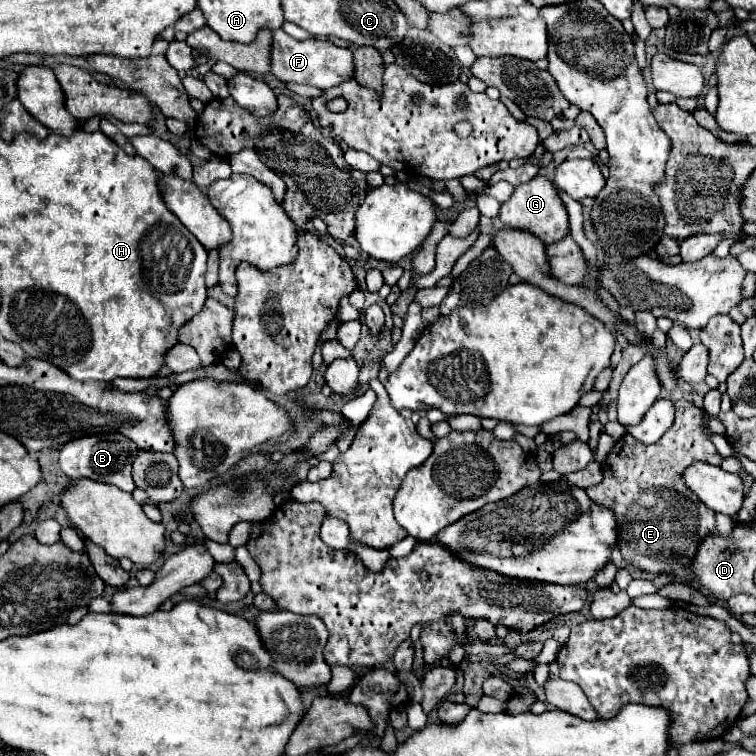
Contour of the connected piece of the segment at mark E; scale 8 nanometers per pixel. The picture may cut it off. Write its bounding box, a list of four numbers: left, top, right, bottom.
[586,399,722,573]

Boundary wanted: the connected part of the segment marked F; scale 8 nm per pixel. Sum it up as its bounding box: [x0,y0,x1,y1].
[272,29,354,89]

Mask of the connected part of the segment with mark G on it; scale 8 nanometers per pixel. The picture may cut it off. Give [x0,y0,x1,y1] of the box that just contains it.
[500,175,568,245]

